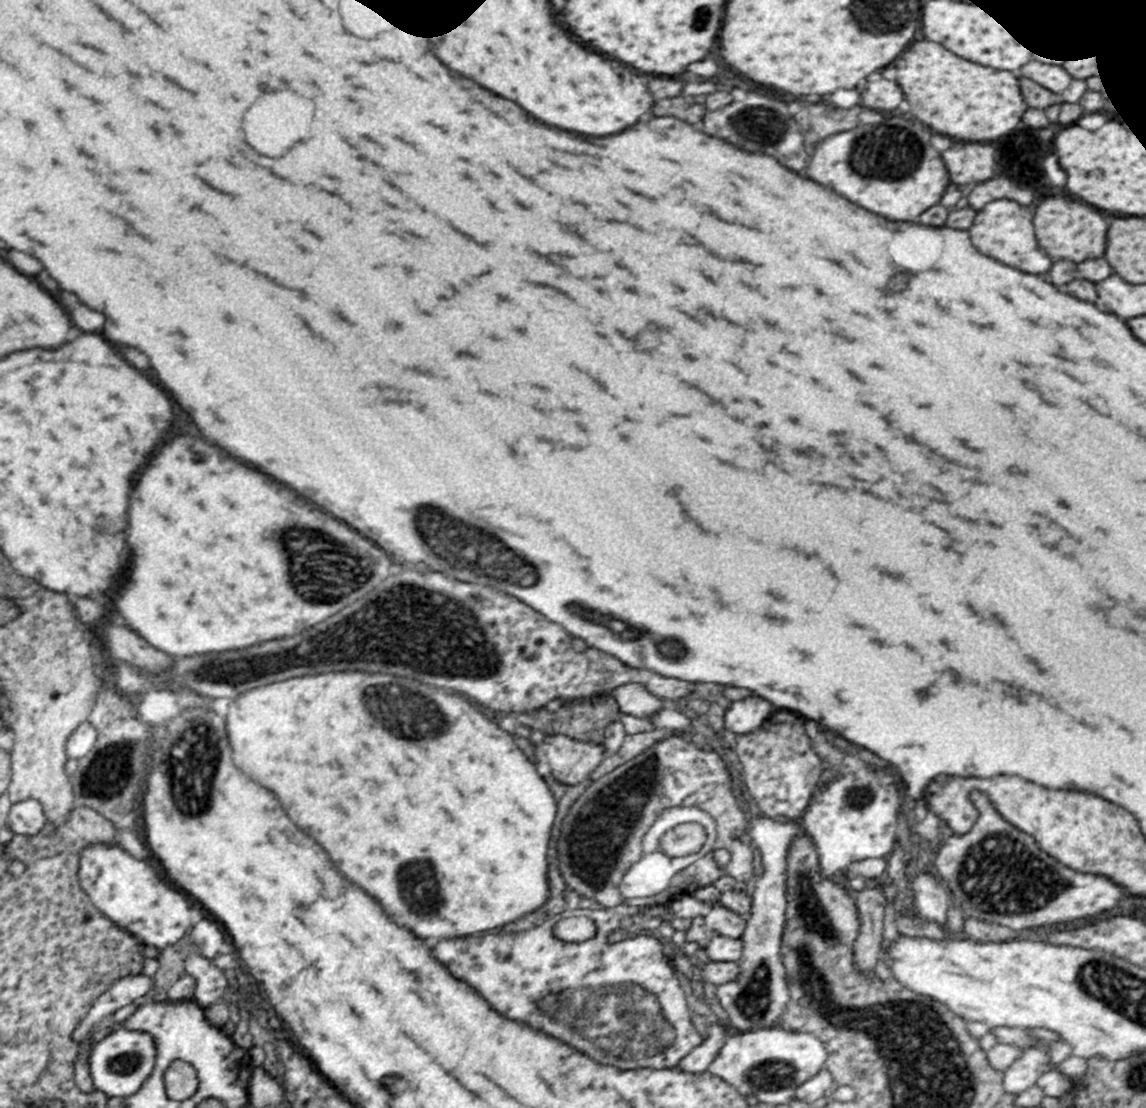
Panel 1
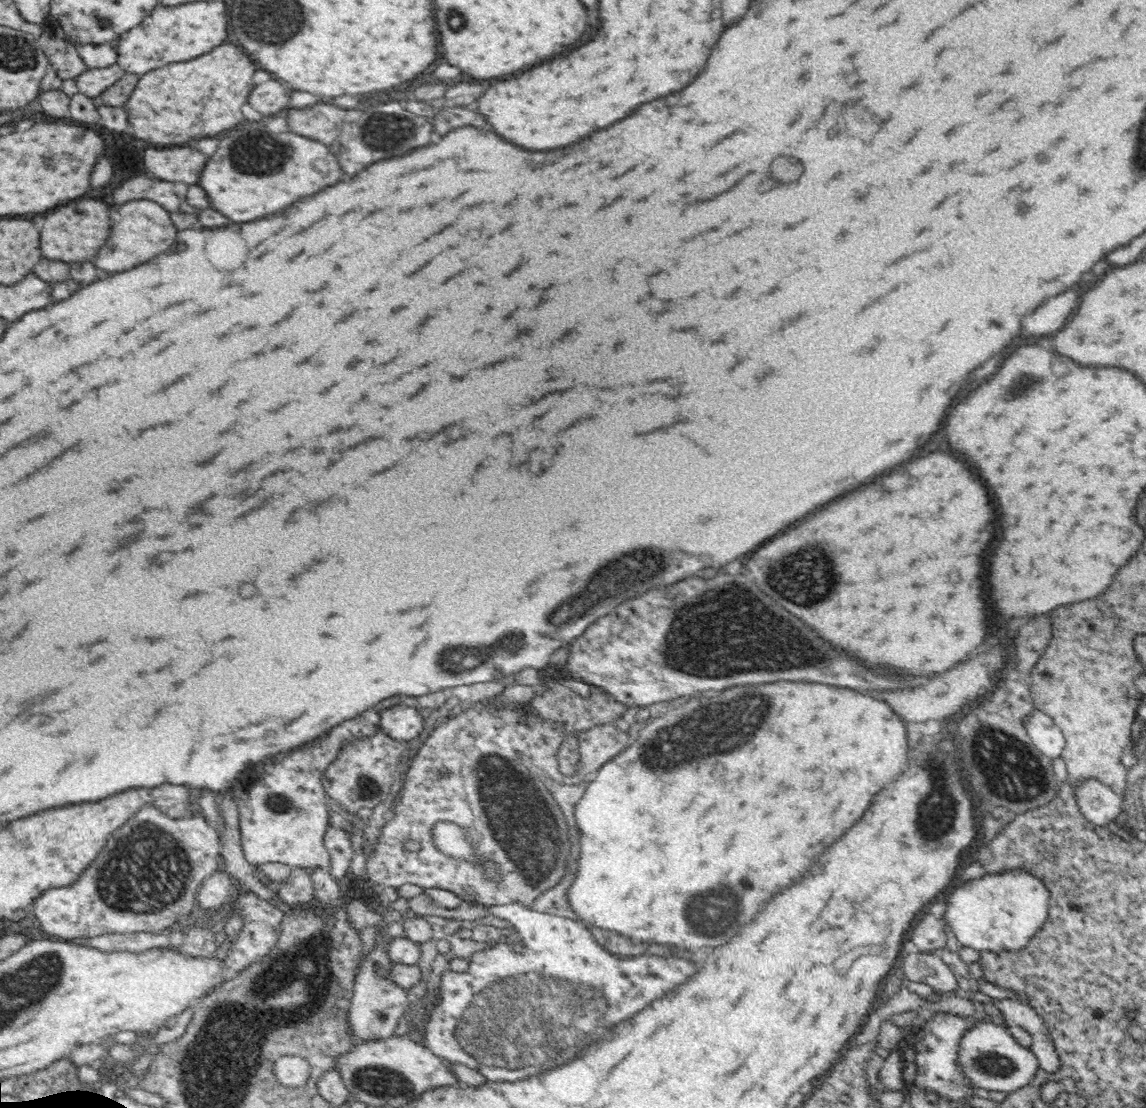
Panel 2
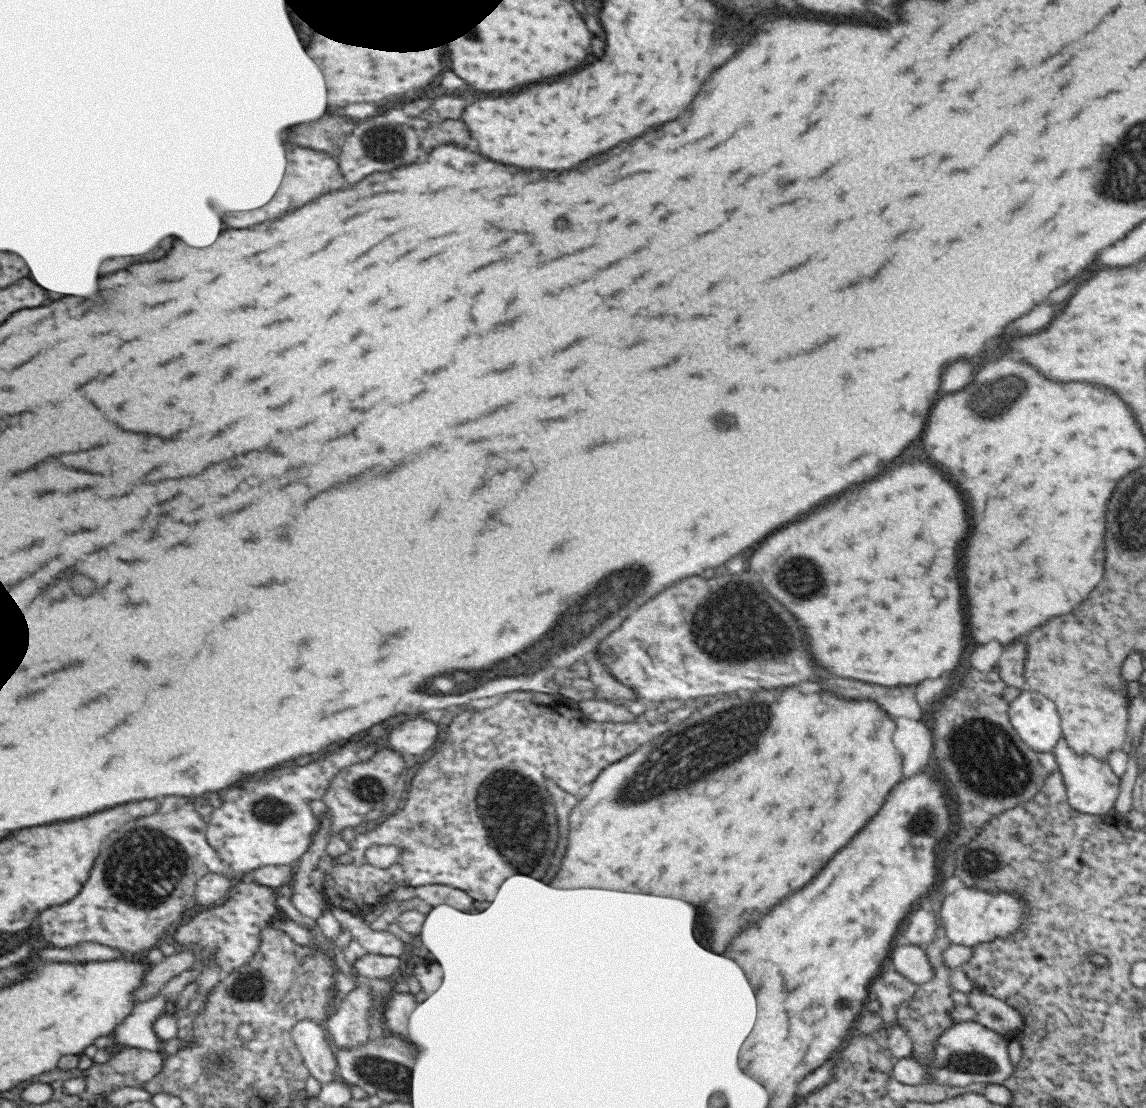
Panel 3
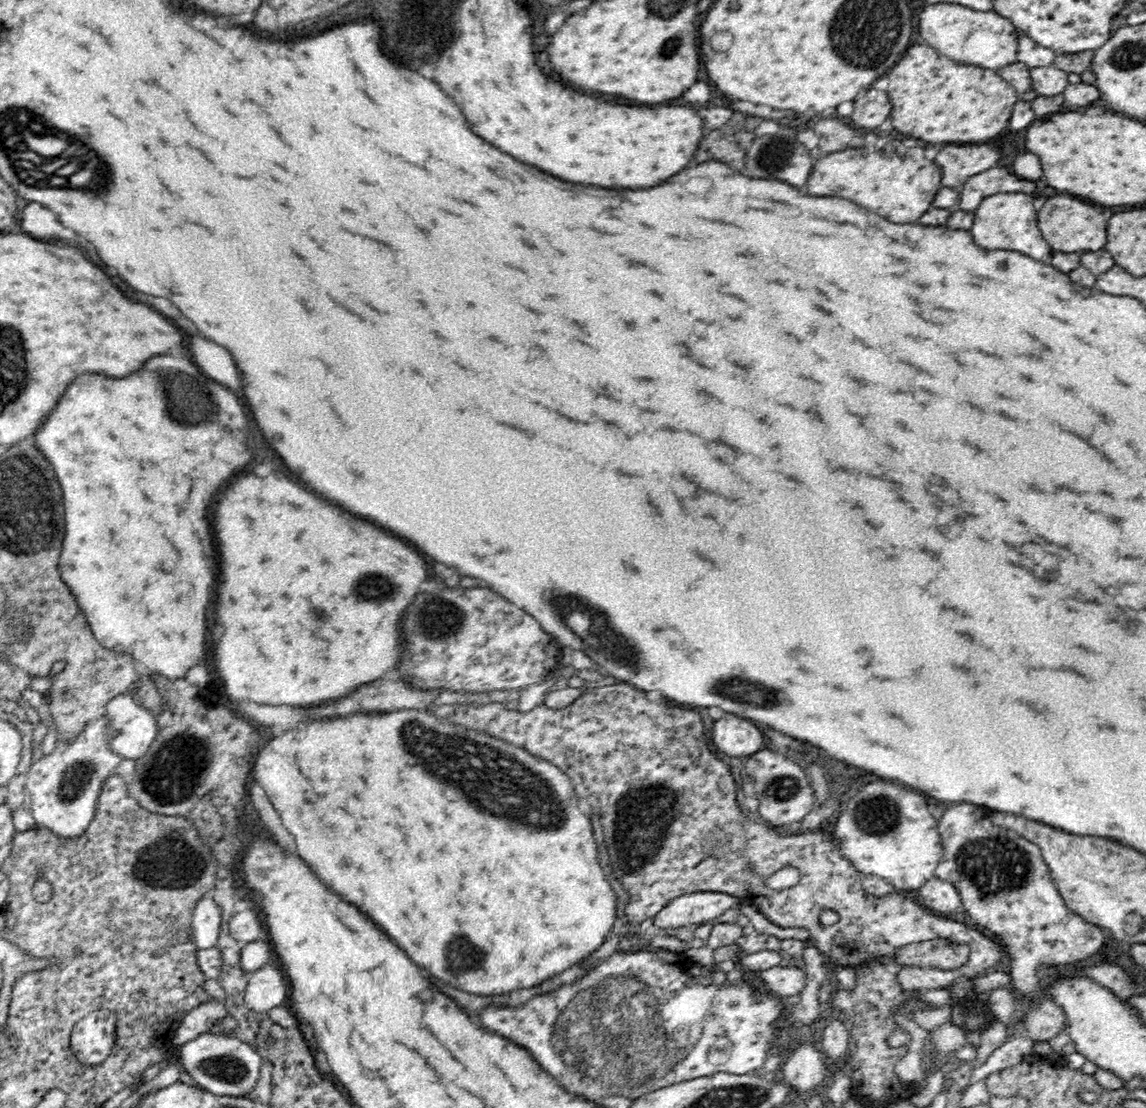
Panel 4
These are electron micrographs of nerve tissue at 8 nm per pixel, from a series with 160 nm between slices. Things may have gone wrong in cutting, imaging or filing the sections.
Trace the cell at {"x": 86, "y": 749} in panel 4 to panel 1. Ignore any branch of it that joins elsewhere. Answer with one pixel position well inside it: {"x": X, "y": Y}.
{"x": 24, "y": 819}

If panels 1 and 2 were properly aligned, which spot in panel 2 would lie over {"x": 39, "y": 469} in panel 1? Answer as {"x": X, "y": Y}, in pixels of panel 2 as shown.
{"x": 1106, "y": 469}

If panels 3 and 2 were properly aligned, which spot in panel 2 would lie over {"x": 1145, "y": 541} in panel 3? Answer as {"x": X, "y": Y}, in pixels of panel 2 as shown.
{"x": 1145, "y": 544}

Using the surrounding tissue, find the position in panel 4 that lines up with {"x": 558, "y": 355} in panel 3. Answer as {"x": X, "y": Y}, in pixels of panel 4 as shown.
{"x": 589, "y": 358}

